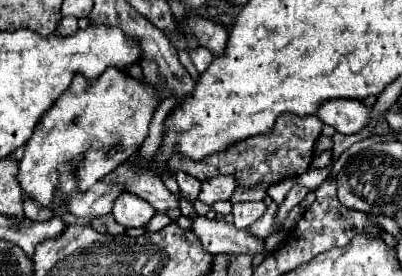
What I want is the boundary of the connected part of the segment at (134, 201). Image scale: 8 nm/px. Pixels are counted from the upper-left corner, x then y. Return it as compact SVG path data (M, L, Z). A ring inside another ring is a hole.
M131 192L121 194L121 198L115 200L113 206L113 216L119 224L123 224L125 228L139 228L139 226L147 226L149 220L155 216L155 208L151 208L151 204Z

